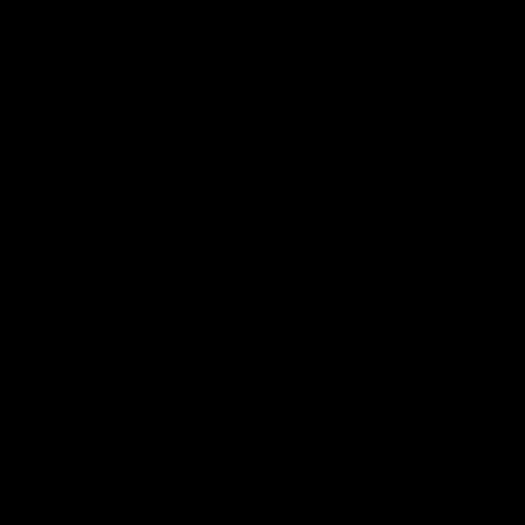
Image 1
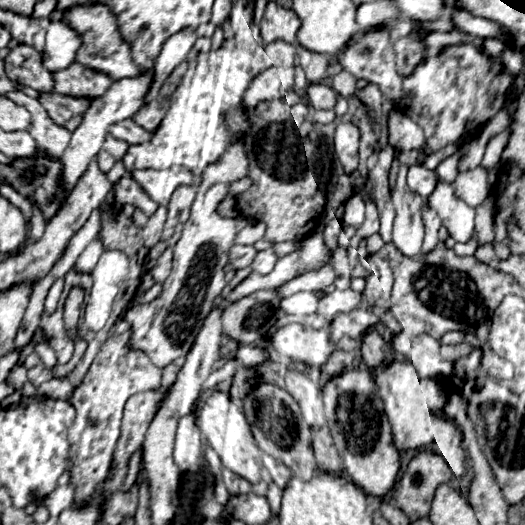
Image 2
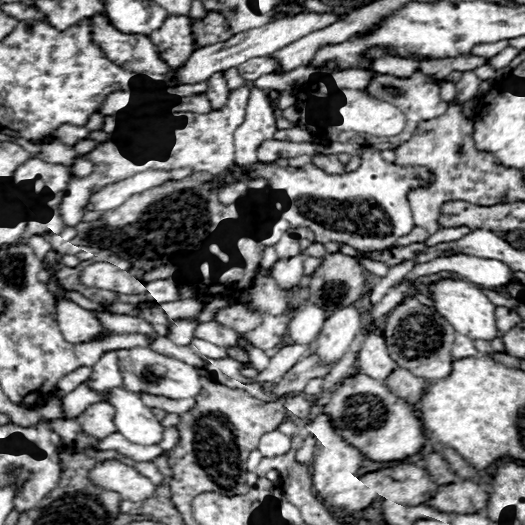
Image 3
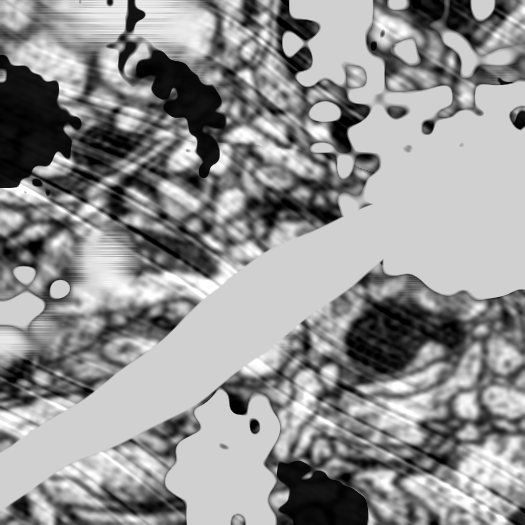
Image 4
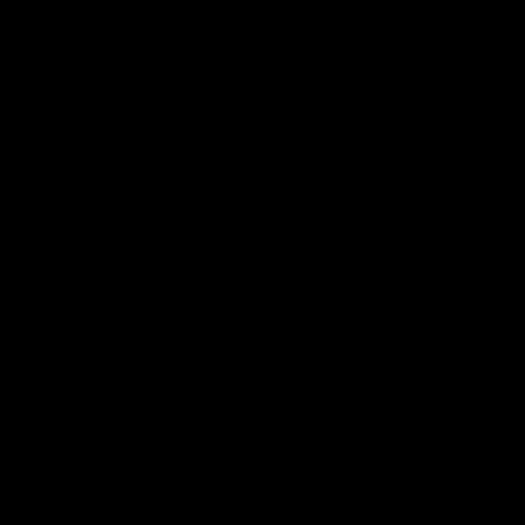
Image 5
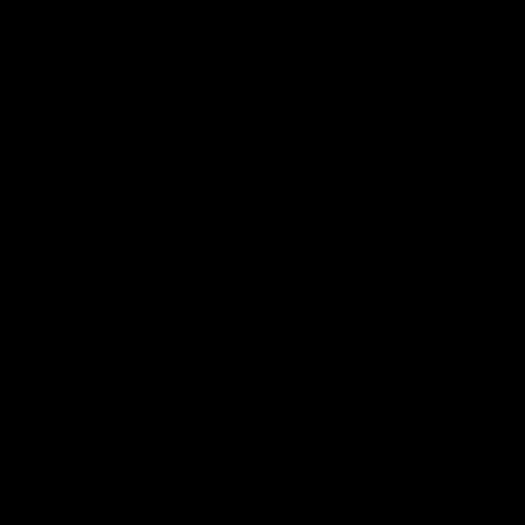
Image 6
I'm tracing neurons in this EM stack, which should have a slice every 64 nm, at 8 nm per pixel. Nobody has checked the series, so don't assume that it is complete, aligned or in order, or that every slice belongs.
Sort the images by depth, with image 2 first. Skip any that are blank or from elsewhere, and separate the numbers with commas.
2, 3, 4

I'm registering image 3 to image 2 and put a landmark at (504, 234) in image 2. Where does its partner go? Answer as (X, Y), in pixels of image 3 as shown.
(130, 473)

